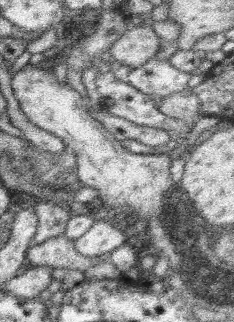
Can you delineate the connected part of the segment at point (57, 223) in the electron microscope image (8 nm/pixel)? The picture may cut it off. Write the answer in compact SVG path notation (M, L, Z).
M32 197L25 198L25 202L32 205L36 216L40 219L40 228L36 229L36 235L32 239L31 246L41 245L48 239L53 239L52 237L64 235L67 221L70 218L66 206Z

